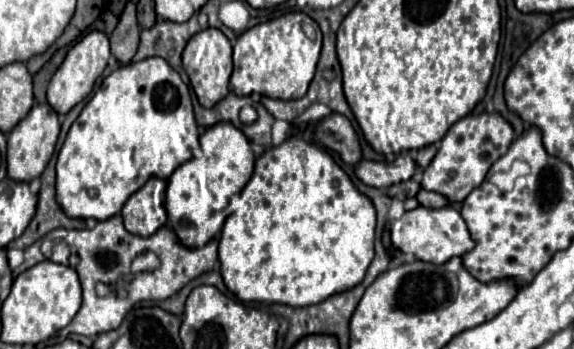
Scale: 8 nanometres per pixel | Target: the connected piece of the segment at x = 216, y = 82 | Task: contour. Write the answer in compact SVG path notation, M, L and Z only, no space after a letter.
M207 28L197 32L183 50L183 68L189 76L189 82L197 94L201 106L209 108L215 106L225 94L229 92L229 76L233 72L233 58L231 58L231 42L227 36L217 28Z

